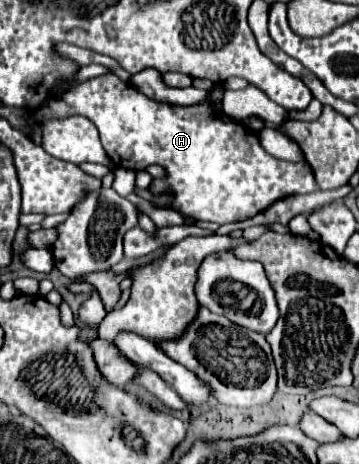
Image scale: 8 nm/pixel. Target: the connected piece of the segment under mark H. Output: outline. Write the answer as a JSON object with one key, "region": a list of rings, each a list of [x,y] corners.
{"region":[[[103,74],[67,92],[53,92],[53,96],[35,110],[35,118],[51,120],[77,114],[89,118],[97,126],[101,144],[115,166],[131,170],[145,170],[149,164],[163,166],[167,178],[153,179],[150,192],[173,196],[169,208],[193,220],[217,224],[241,222],[267,210],[281,198],[317,192],[319,186],[305,160],[279,160],[265,152],[259,134],[251,128],[221,118],[219,104],[223,102],[223,94],[225,88],[219,86],[209,90],[209,102],[175,106],[155,102],[115,74]]]}

